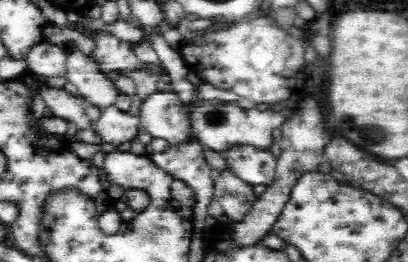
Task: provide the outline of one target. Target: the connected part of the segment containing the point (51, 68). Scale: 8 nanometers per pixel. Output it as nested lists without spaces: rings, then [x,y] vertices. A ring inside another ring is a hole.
[[[52,43],[34,45],[26,57],[26,65],[32,77],[66,77],[66,53],[62,47],[56,47]]]

